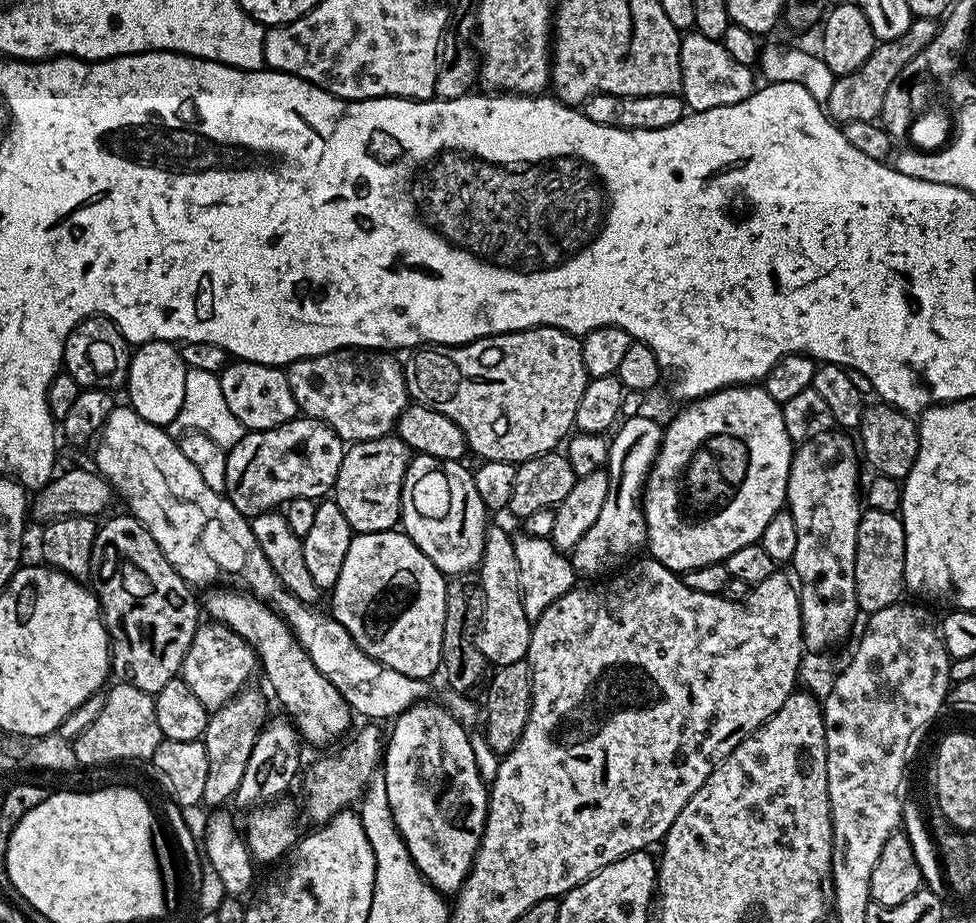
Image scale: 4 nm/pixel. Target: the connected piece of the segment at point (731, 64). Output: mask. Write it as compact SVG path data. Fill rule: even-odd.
M695 30L681 35L680 69L682 70L680 92L684 97L685 105L693 112L714 110L714 106L737 104L754 90L753 69L742 66L742 62L734 62L734 58L726 54L721 41L706 38Z

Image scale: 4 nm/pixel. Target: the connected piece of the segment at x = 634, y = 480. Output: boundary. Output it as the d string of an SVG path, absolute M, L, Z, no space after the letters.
M645 418L625 419L623 423L615 429L615 432L617 431L616 437L614 435L611 437L608 450L608 462L606 465L608 474L608 493L606 494L606 502L602 506L601 512L598 514L598 522L594 522L594 526L590 526L590 530L586 530L586 534L583 538L570 549L572 568L575 570L577 577L603 577L605 573L612 570L607 570L607 568L614 567L619 560L625 559L624 561L627 561L629 558L635 557L637 555L635 552L638 551L639 548L643 549L645 547L648 538L648 527L644 521L642 489L645 480L648 478L648 471L652 469L652 464L656 461L656 455L660 452L662 428L661 425L656 425L654 421L644 419Z

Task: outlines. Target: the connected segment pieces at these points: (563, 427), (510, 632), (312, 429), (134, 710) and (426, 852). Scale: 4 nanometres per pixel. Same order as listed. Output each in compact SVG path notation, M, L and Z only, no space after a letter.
M527 328L521 332L500 332L497 336L483 336L472 340L469 344L433 344L421 346L411 353L407 361L403 361L404 381L408 387L409 397L417 404L425 404L427 408L438 410L438 414L446 414L450 422L454 422L464 432L469 449L480 455L481 461L501 460L517 465L522 460L529 460L561 447L562 441L573 431L576 423L578 402L582 402L582 390L586 390L590 379L586 366L582 362L582 343L573 333L563 332L560 328Z
M489 527L478 569L478 579L484 591L484 609L476 644L482 650L485 661L496 668L510 666L510 662L525 659L530 650L533 621L529 620L522 606L515 545L513 533L508 533L504 528Z
M303 414L270 430L245 431L244 437L227 449L224 492L228 501L249 518L279 509L289 500L327 497L335 489L345 447L345 441L329 424Z
M116 682L106 692L106 706L95 722L90 722L76 740L71 741L80 766L85 764L112 764L115 760L151 761L162 739L158 730L158 714L153 693L138 690L138 686Z
M421 702L407 708L401 716L391 721L392 733L387 733L386 736L382 771L392 821L404 840L404 849L429 884L441 894L455 894L460 891L468 871L472 868L484 833L489 785L481 778L474 762L472 736L464 729L467 727L457 720L443 703L428 703Z

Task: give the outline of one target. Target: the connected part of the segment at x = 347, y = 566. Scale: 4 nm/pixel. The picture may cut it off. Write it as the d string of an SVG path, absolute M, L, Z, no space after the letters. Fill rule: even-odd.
M402 530L390 532L357 532L346 550L346 562L342 562L342 574L330 590L332 608L330 615L354 638L356 645L379 664L390 666L416 680L428 680L431 672L441 667L442 630L446 622L445 573L439 572L422 554L422 550Z

